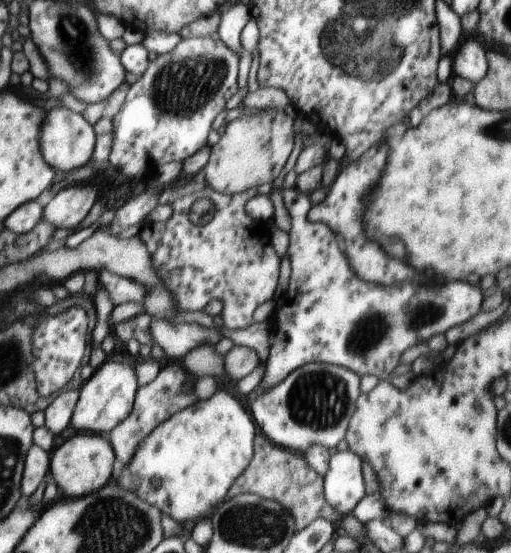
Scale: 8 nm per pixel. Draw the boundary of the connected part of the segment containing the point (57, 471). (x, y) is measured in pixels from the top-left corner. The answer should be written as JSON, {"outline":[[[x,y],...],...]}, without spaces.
{"outline":[[[77,432],[76,435],[66,440],[60,447],[52,451],[50,473],[57,486],[73,499],[91,494],[109,482],[111,464],[113,464],[113,451],[109,442],[105,442],[99,434]]]}

